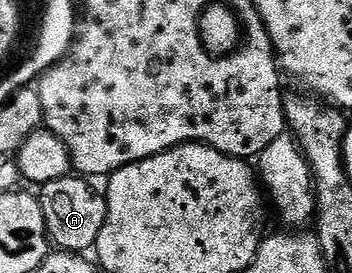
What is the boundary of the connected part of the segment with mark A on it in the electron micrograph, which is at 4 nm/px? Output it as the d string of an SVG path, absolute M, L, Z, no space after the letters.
M68 176L53 180L38 191L37 197L45 216L48 239L54 245L56 242L60 251L82 255L90 251L97 236L101 236L101 228L107 215L107 199L87 182L90 181L83 176Z

